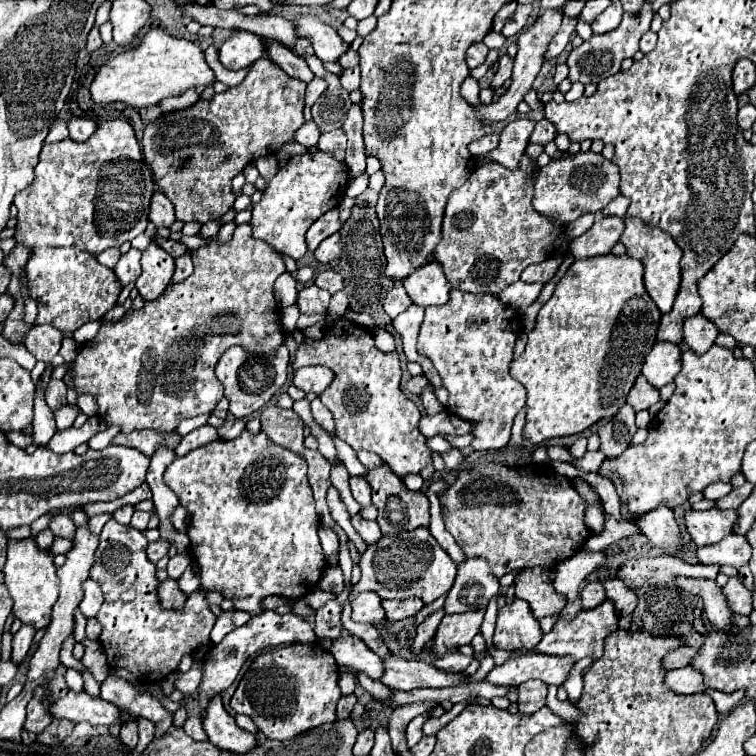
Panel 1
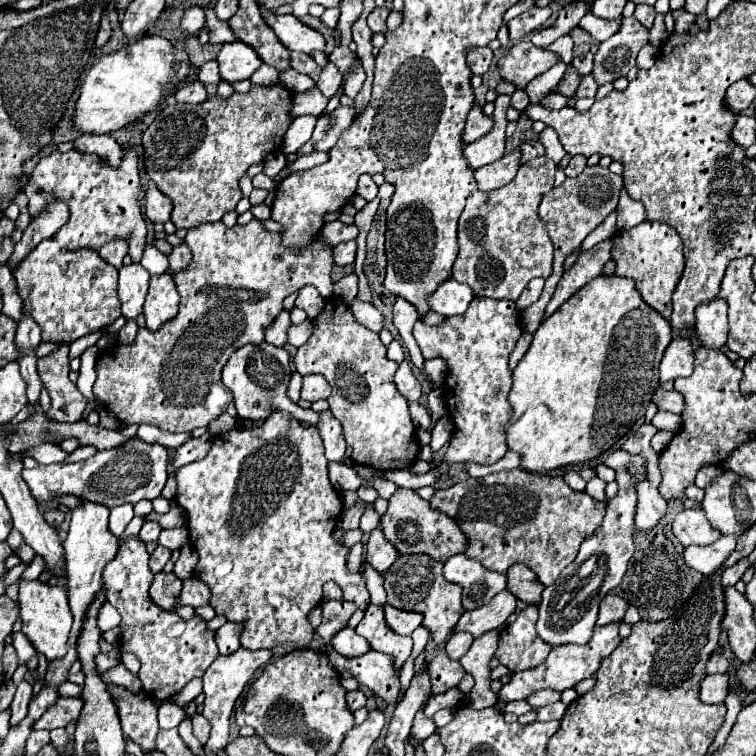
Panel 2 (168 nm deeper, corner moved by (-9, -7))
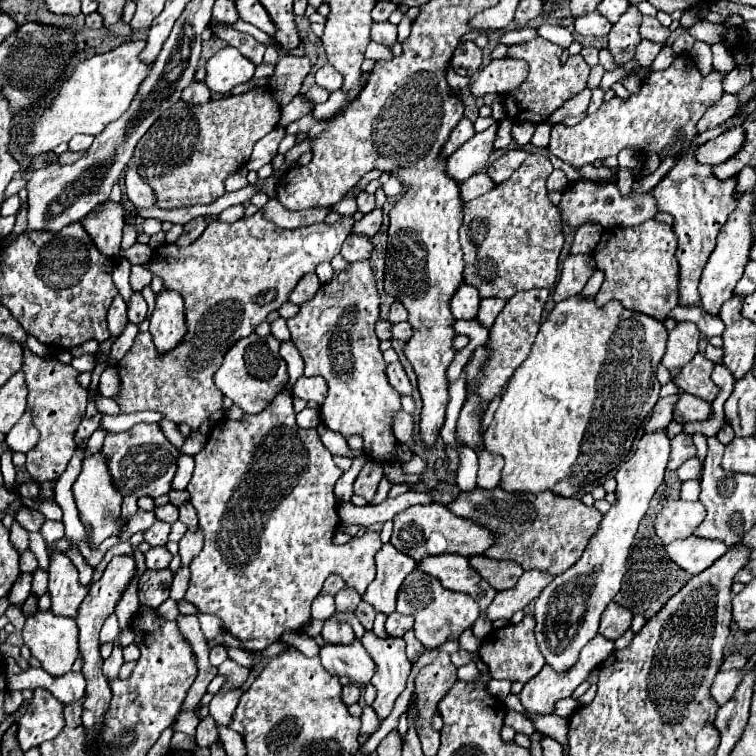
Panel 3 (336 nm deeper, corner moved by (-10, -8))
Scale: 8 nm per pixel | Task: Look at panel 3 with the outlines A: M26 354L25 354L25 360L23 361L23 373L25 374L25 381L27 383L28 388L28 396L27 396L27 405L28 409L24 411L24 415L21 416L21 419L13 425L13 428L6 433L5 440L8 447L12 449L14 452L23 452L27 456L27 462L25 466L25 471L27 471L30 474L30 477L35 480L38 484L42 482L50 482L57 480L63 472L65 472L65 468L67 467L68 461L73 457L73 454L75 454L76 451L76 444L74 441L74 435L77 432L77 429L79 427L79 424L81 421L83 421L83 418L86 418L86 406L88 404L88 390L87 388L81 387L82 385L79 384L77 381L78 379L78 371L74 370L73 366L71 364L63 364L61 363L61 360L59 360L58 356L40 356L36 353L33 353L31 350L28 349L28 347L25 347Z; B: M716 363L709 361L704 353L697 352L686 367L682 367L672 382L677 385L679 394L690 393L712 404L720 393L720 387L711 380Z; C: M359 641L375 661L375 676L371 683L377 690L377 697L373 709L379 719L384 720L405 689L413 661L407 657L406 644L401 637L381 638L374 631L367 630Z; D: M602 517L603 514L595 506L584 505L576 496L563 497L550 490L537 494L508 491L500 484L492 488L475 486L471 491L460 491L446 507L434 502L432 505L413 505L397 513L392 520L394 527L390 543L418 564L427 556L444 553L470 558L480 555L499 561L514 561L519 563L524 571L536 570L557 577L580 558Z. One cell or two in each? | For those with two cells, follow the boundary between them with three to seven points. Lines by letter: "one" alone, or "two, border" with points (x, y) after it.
A: two, border (28, 409), (31, 411), (33, 425), (39, 435), (37, 442), (26, 454)
B: one
C: one
D: two, border (446, 508), (462, 518), (468, 518), (484, 526), (491, 533), (493, 540), (483, 555)

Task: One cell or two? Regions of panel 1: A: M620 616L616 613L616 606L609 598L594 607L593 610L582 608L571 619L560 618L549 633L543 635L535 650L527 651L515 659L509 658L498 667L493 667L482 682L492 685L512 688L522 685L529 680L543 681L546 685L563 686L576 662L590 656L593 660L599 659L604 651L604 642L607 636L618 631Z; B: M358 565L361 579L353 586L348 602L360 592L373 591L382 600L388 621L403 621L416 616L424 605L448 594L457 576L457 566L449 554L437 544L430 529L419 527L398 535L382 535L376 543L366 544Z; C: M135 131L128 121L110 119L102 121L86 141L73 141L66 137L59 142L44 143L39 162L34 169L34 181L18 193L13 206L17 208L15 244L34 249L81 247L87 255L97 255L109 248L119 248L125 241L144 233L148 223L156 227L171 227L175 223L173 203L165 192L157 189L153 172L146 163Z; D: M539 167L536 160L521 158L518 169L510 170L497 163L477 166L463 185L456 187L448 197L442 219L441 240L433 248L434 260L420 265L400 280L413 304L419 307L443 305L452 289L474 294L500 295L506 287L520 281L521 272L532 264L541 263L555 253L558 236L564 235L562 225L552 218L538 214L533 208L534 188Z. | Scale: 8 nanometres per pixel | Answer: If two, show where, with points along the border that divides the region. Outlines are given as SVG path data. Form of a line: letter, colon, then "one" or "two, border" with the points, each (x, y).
A: two, border (535, 650), (551, 654), (566, 653), (576, 661)
B: two, border (382, 600), (417, 596), (425, 603)
C: two, border (156, 189), (152, 192), (149, 200), (148, 219), (150, 221)
D: two, border (434, 260), (443, 268), (444, 277), (452, 288)

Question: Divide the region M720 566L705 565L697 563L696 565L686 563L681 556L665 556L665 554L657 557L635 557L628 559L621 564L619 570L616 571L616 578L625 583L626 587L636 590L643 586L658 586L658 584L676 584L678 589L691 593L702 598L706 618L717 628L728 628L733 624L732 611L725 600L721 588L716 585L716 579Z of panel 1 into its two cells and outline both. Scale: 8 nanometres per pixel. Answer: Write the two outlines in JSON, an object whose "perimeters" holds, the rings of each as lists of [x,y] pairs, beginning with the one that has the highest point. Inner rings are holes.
{"perimeters":[[[[681,556],[635,557],[621,564],[616,578],[636,590],[643,586],[672,584],[676,578],[716,579],[720,566],[686,563]]],[[[684,577],[674,579],[673,583],[681,591],[702,598],[706,618],[712,625],[717,628],[728,628],[733,624],[732,611],[715,580]]]]}

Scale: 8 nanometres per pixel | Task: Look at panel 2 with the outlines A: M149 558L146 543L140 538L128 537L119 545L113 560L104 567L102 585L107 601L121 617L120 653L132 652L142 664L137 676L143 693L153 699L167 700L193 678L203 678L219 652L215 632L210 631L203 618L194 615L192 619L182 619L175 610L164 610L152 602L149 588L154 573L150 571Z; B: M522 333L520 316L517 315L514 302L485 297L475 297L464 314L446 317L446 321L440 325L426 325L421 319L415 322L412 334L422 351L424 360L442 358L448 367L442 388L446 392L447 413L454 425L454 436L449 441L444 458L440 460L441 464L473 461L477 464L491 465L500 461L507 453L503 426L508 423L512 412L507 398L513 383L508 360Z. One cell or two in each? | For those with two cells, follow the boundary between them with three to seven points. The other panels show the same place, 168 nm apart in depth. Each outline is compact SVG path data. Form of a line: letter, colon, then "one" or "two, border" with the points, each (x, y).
A: one
B: one

